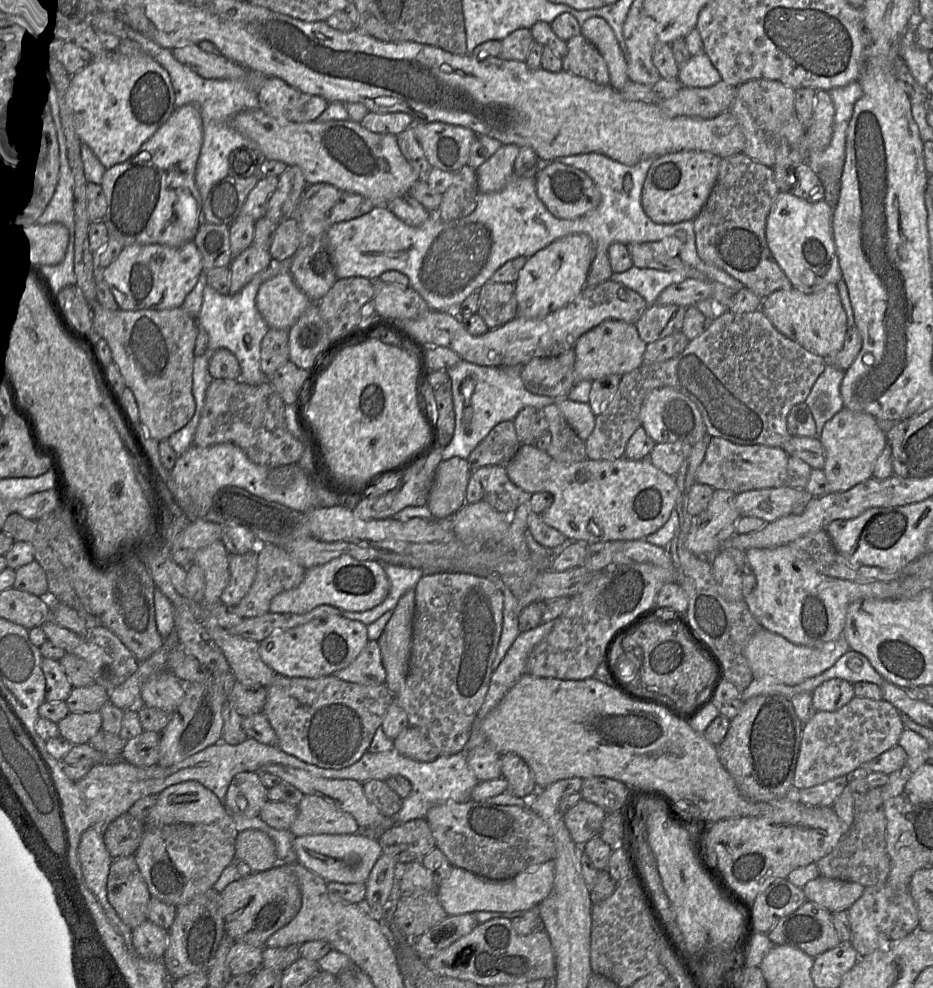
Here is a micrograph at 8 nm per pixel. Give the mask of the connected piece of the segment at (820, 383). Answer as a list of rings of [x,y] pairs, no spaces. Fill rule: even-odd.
[[[827,364],[804,401],[815,421],[816,438],[820,437],[825,423],[844,407],[840,394],[844,374],[845,371]]]

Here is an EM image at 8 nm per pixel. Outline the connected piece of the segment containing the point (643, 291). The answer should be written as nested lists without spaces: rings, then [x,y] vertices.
[[[633,265],[627,271],[613,273],[610,279],[639,293],[649,306],[656,304],[659,294],[666,287],[680,283],[686,278],[683,273],[676,270],[662,271]]]

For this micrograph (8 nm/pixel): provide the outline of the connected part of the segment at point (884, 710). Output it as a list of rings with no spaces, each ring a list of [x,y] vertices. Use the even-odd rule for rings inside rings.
[[[855,696],[837,711],[817,711],[802,730],[793,786],[809,788],[855,771],[898,745],[904,729],[900,712],[885,700]]]

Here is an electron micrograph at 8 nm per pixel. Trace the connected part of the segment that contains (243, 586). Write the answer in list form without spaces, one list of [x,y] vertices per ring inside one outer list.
[[[256,550],[245,554],[229,554],[229,582],[220,600],[226,605],[237,606],[249,591],[257,572]]]

